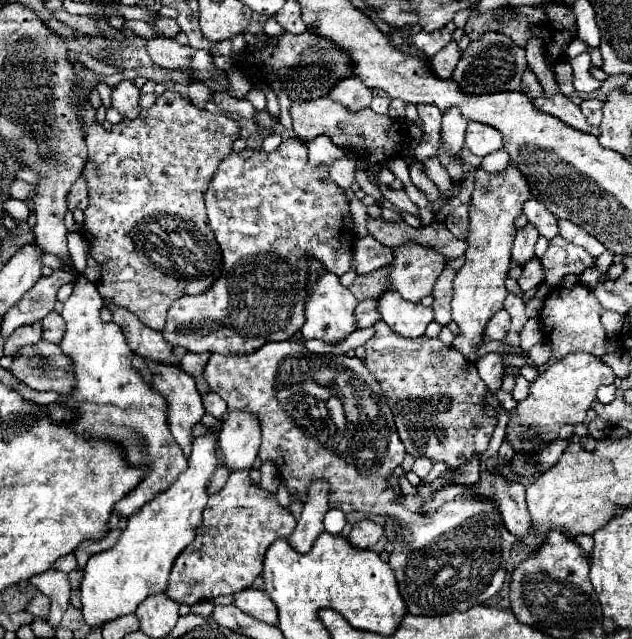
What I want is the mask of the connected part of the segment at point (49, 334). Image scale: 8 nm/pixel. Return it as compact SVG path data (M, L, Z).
M50 312L48 316L44 316L42 320L44 326L44 340L58 344L64 338L64 318L60 318L58 312Z

